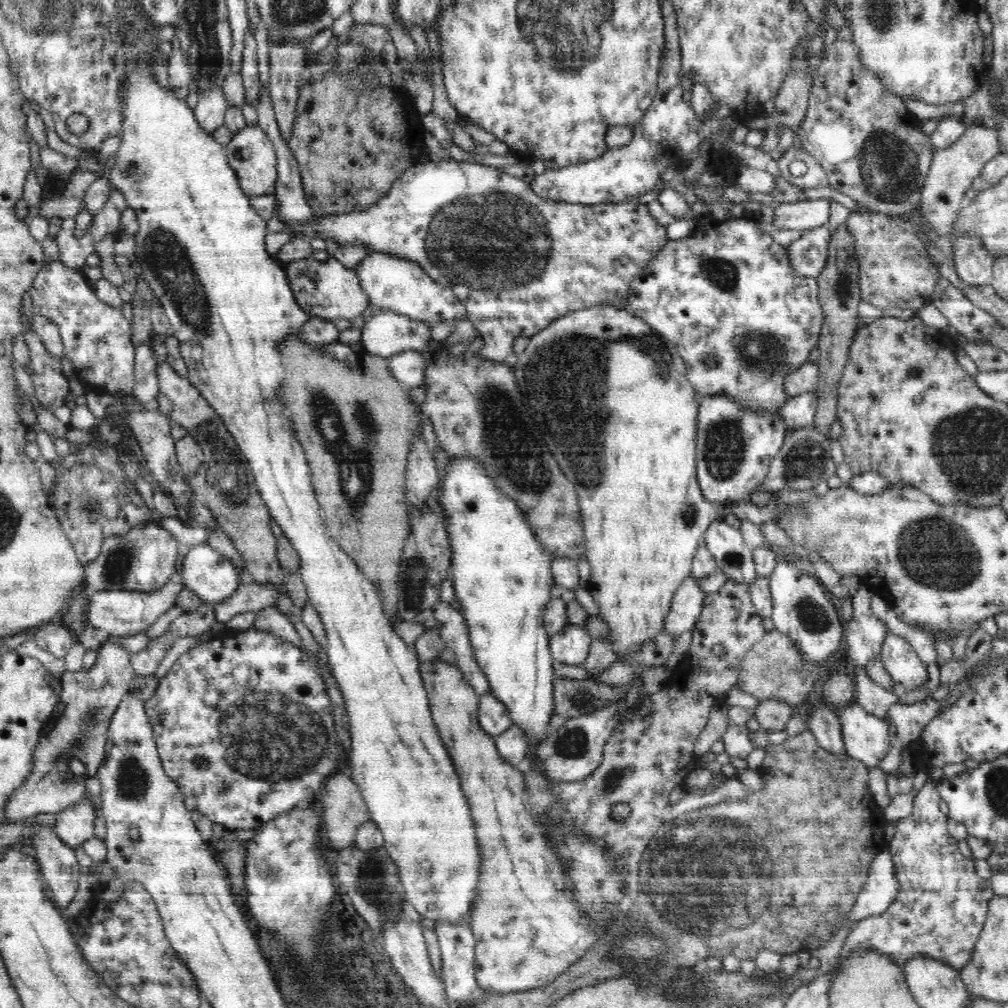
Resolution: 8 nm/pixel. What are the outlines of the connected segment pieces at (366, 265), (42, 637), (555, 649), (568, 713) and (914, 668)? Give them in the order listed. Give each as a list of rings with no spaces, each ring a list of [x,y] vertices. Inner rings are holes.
[[[372,252],[355,269],[371,309],[388,309],[429,326],[438,322],[450,322],[456,326],[462,318],[467,318],[464,303],[457,300],[447,286],[436,283],[418,263],[400,259],[394,254]]]
[[[58,620],[36,628],[34,642],[57,659],[64,659],[74,644],[69,629],[59,624]]]
[[[567,625],[550,638],[554,661],[562,665],[583,666],[591,650],[592,638],[584,626]]]
[[[558,678],[554,681],[554,714],[562,718],[589,715],[625,699],[629,686],[607,686],[594,679]]]
[[[889,632],[882,646],[881,660],[893,680],[907,690],[923,688],[928,682],[927,665],[903,637]]]

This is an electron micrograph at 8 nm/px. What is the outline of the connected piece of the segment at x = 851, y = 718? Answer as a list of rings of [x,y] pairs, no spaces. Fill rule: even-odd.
[[[853,702],[837,709],[846,752],[864,767],[876,768],[890,750],[893,730]]]

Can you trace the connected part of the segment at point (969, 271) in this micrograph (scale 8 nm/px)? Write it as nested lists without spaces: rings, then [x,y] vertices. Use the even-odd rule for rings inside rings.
[[[960,235],[951,239],[951,243],[956,273],[967,286],[986,286],[993,282],[994,257],[980,243],[980,237]]]

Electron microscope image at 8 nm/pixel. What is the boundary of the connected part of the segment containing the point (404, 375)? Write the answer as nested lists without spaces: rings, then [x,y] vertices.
[[[403,350],[387,358],[390,372],[406,388],[425,384],[424,372],[428,364],[422,351],[417,350]]]

